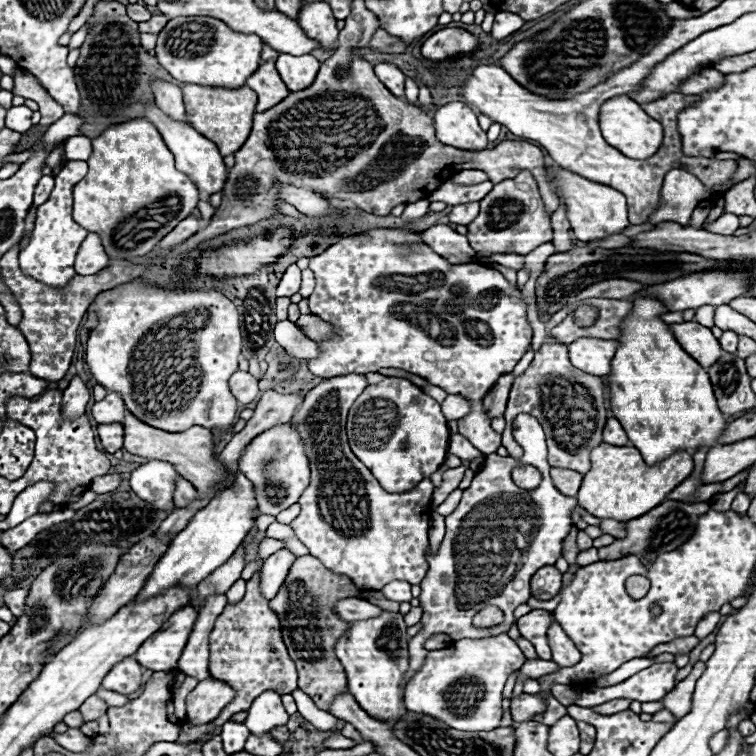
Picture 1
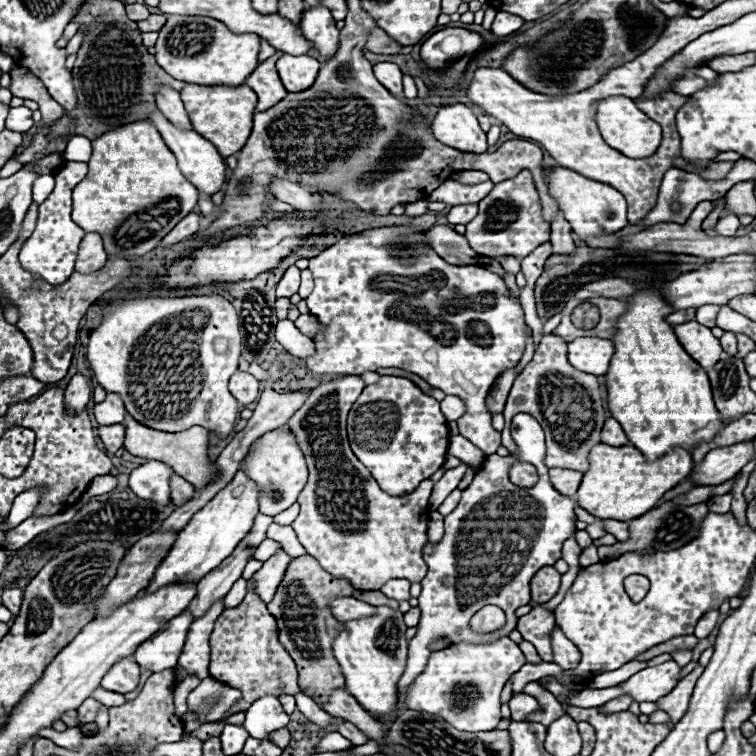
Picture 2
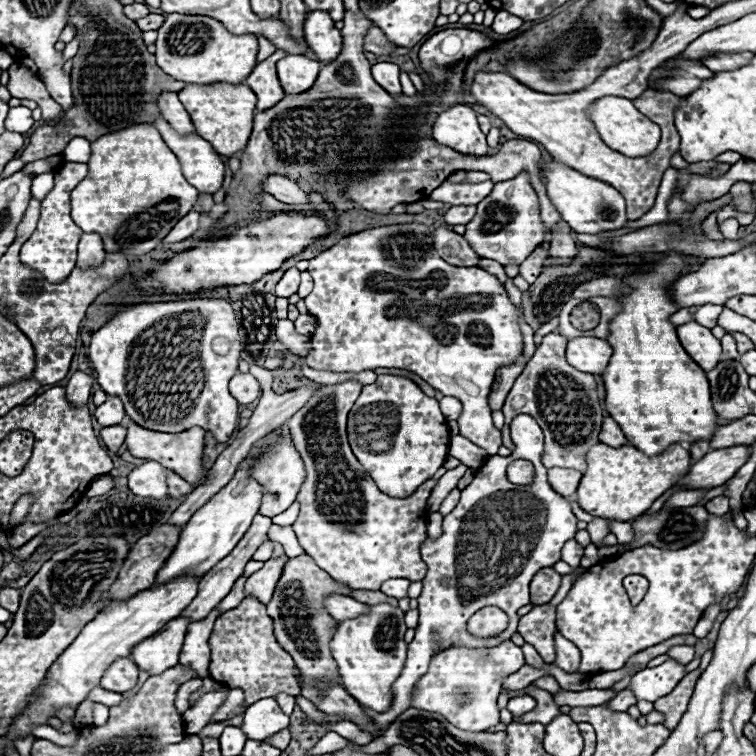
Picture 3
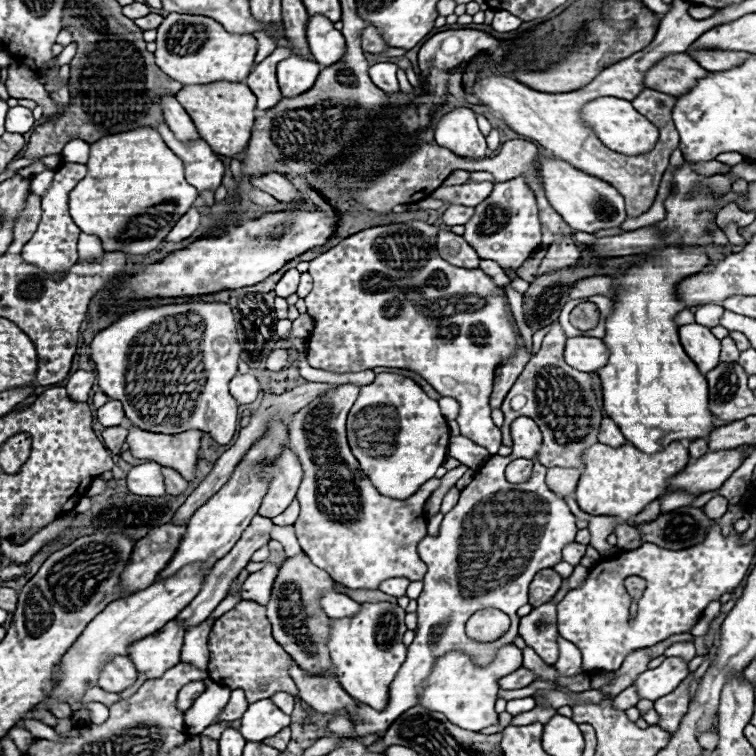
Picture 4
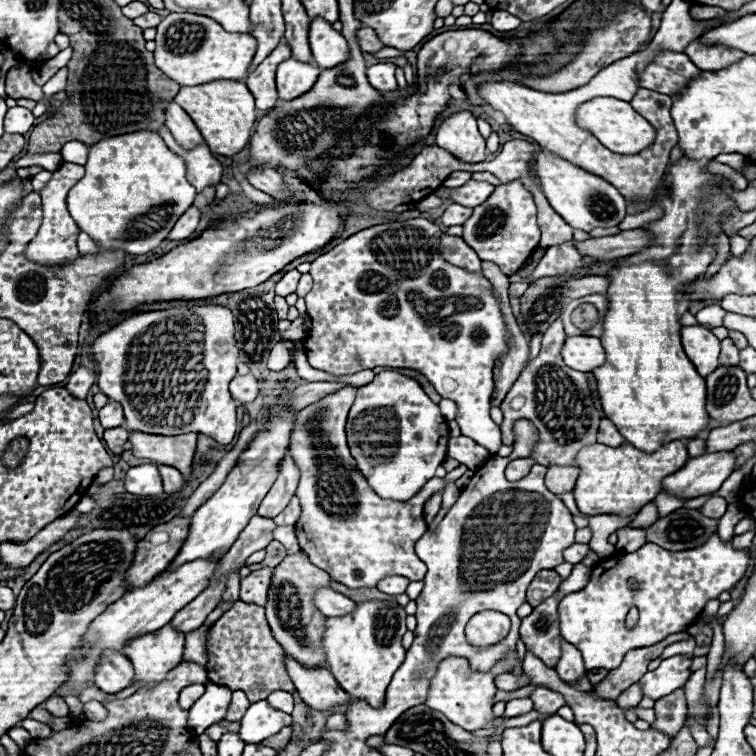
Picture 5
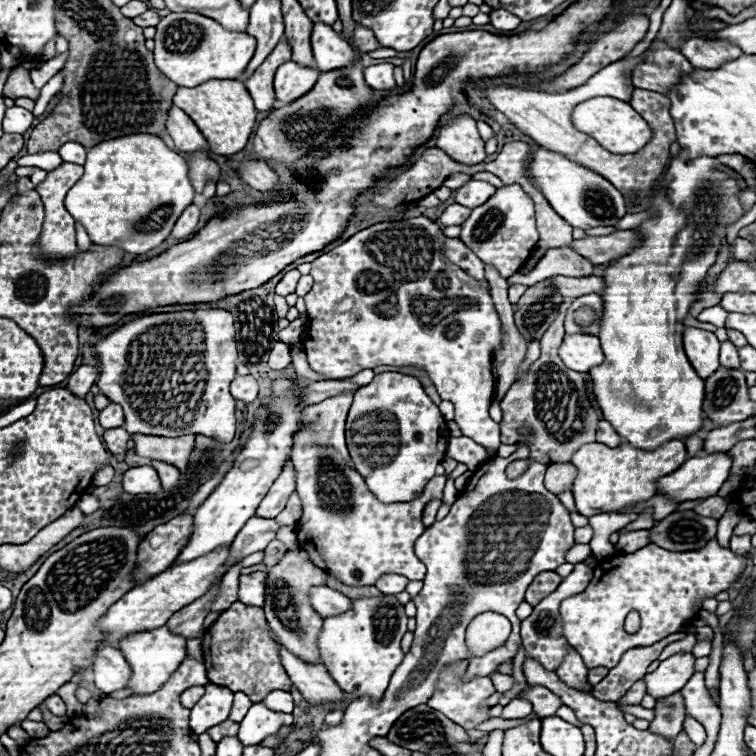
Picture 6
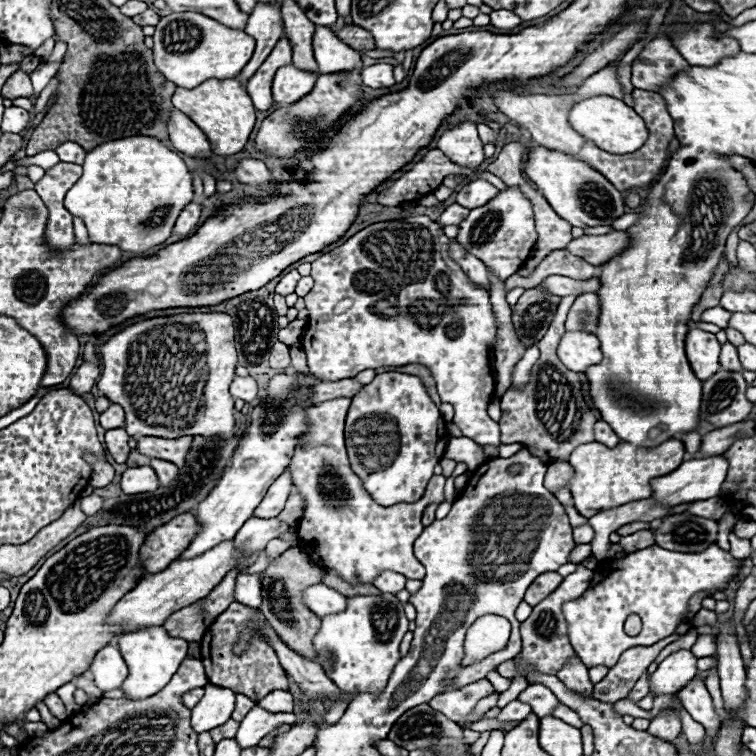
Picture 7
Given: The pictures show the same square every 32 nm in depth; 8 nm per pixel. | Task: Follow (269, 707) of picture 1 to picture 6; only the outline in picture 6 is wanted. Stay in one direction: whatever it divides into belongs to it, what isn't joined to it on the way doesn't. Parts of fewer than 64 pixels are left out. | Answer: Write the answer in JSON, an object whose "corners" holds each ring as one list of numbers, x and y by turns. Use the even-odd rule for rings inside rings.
{"corners":[[256,702,248,710,248,714,244,716,244,720,240,722,238,738,240,738,242,746,260,744,266,736,276,734,282,726,292,726,292,724,294,724,294,716,292,714,272,712,264,704]]}

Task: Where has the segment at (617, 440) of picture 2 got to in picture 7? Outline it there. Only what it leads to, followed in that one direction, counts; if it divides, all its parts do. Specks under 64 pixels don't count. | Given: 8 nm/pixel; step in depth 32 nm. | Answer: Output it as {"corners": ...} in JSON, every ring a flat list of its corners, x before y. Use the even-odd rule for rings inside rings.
{"corners":[[598,420,596,426,594,426,594,440,608,446,608,448,614,448,616,444,620,444,620,438,612,432,612,428,604,422,604,420]]}

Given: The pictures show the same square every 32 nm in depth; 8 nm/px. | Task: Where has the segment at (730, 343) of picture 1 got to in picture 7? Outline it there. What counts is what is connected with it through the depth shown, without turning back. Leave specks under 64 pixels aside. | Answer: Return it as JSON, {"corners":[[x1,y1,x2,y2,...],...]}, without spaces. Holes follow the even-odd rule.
{"corners":[[726,342,722,346,722,352,720,352,720,366,724,370,742,370,740,362,738,362,738,354,736,354,736,346,732,346,730,342]]}

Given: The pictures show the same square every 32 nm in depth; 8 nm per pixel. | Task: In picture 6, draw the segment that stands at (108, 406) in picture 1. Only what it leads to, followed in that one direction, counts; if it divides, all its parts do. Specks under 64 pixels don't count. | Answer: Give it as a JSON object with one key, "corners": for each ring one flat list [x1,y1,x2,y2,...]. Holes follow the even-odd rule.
{"corners":[[110,402,102,412,100,412,100,424,102,428,112,428,112,426,124,426,124,412,122,412,122,406,120,404,114,404]]}

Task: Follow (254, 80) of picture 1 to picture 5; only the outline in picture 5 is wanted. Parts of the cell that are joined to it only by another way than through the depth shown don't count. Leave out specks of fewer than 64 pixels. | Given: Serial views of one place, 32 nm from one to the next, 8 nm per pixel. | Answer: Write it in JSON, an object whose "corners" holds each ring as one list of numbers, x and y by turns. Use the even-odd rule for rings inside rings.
{"corners":[[280,44,272,50,272,54,244,80,248,90,252,92,254,100,256,100,256,108,258,110,272,110,272,106,276,106,278,102,278,94,276,94,276,82,274,82,274,74,276,74,276,66,280,62,284,62,284,58,290,58,290,46]]}

